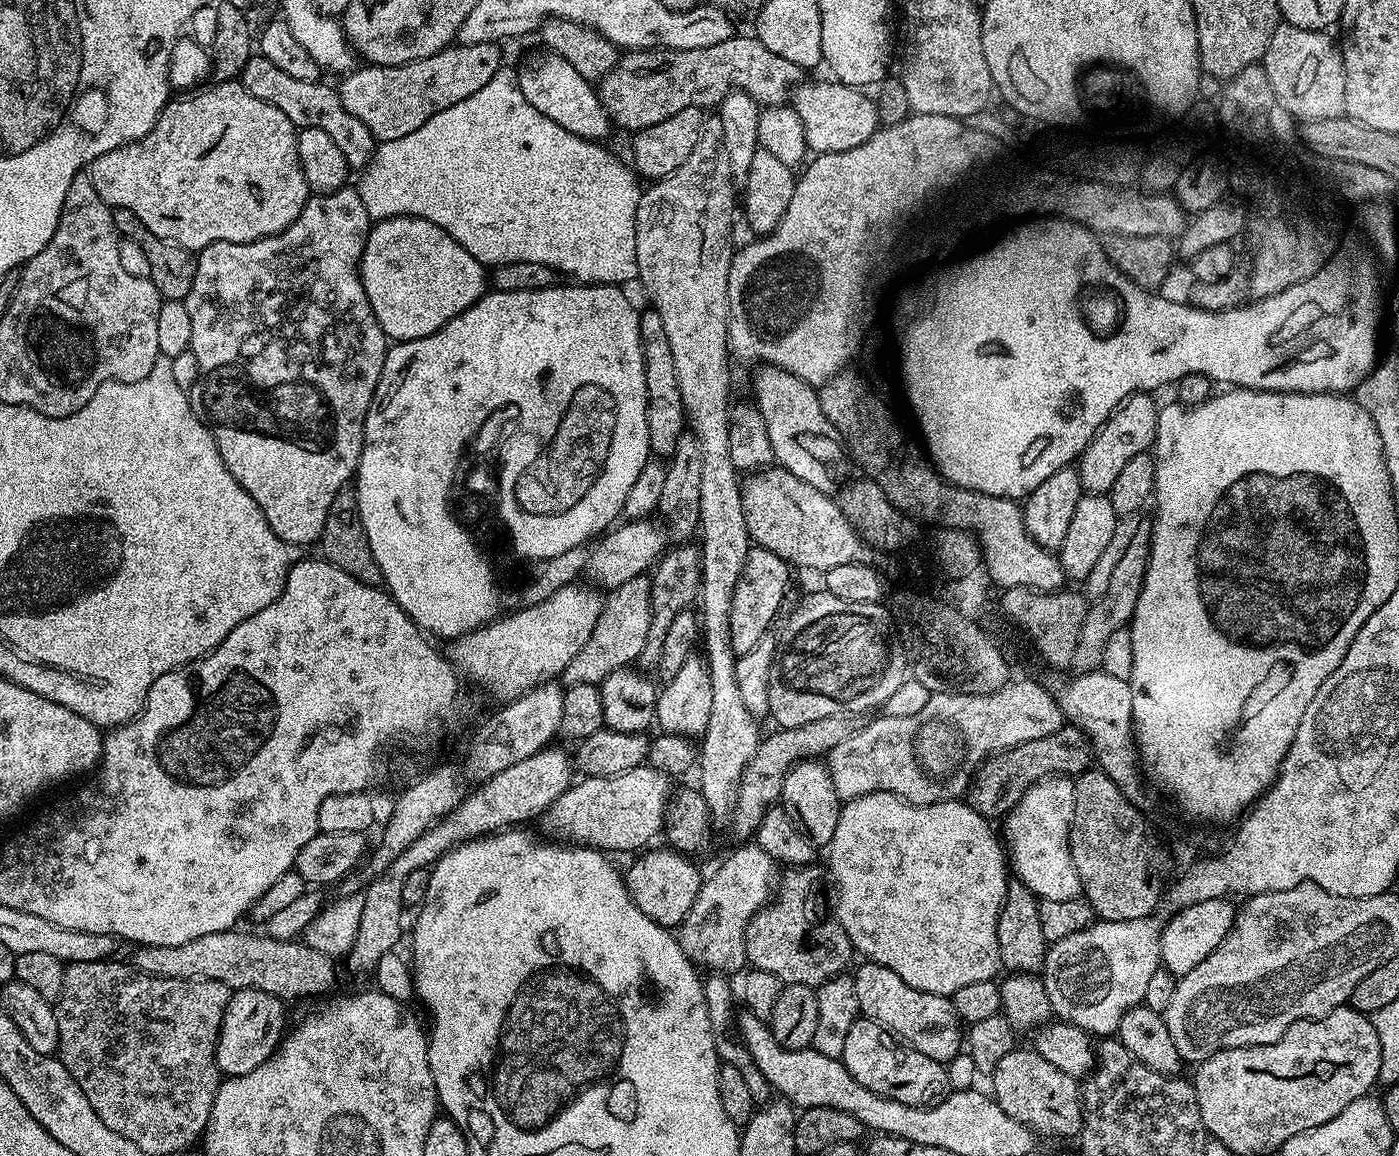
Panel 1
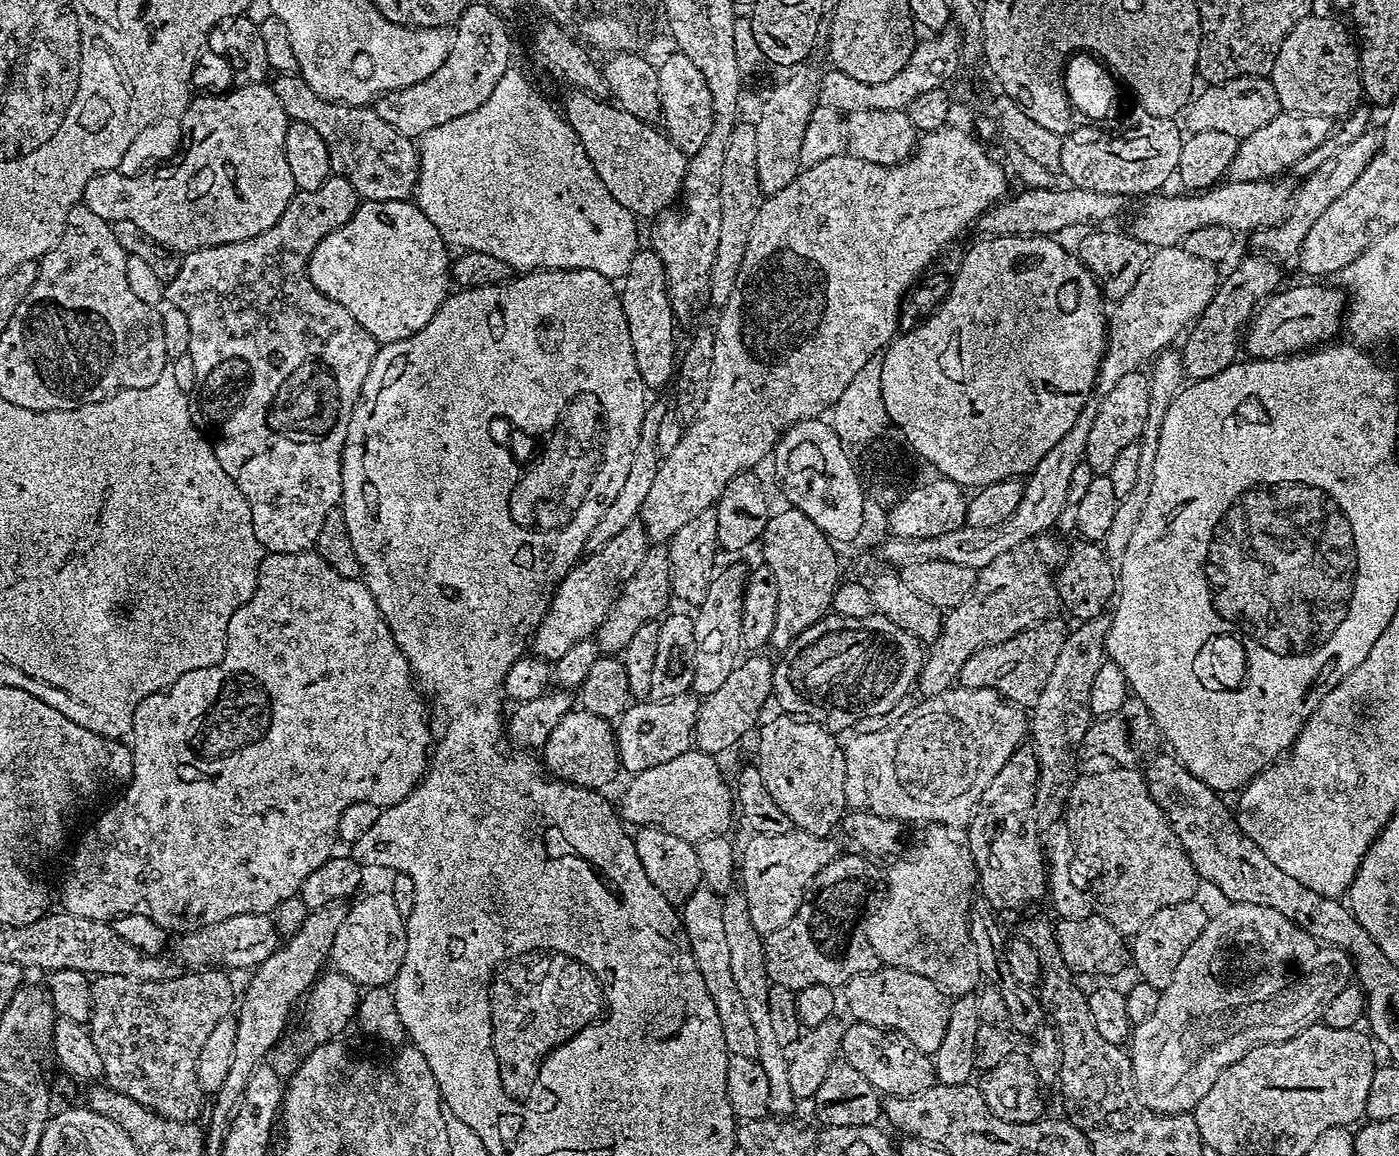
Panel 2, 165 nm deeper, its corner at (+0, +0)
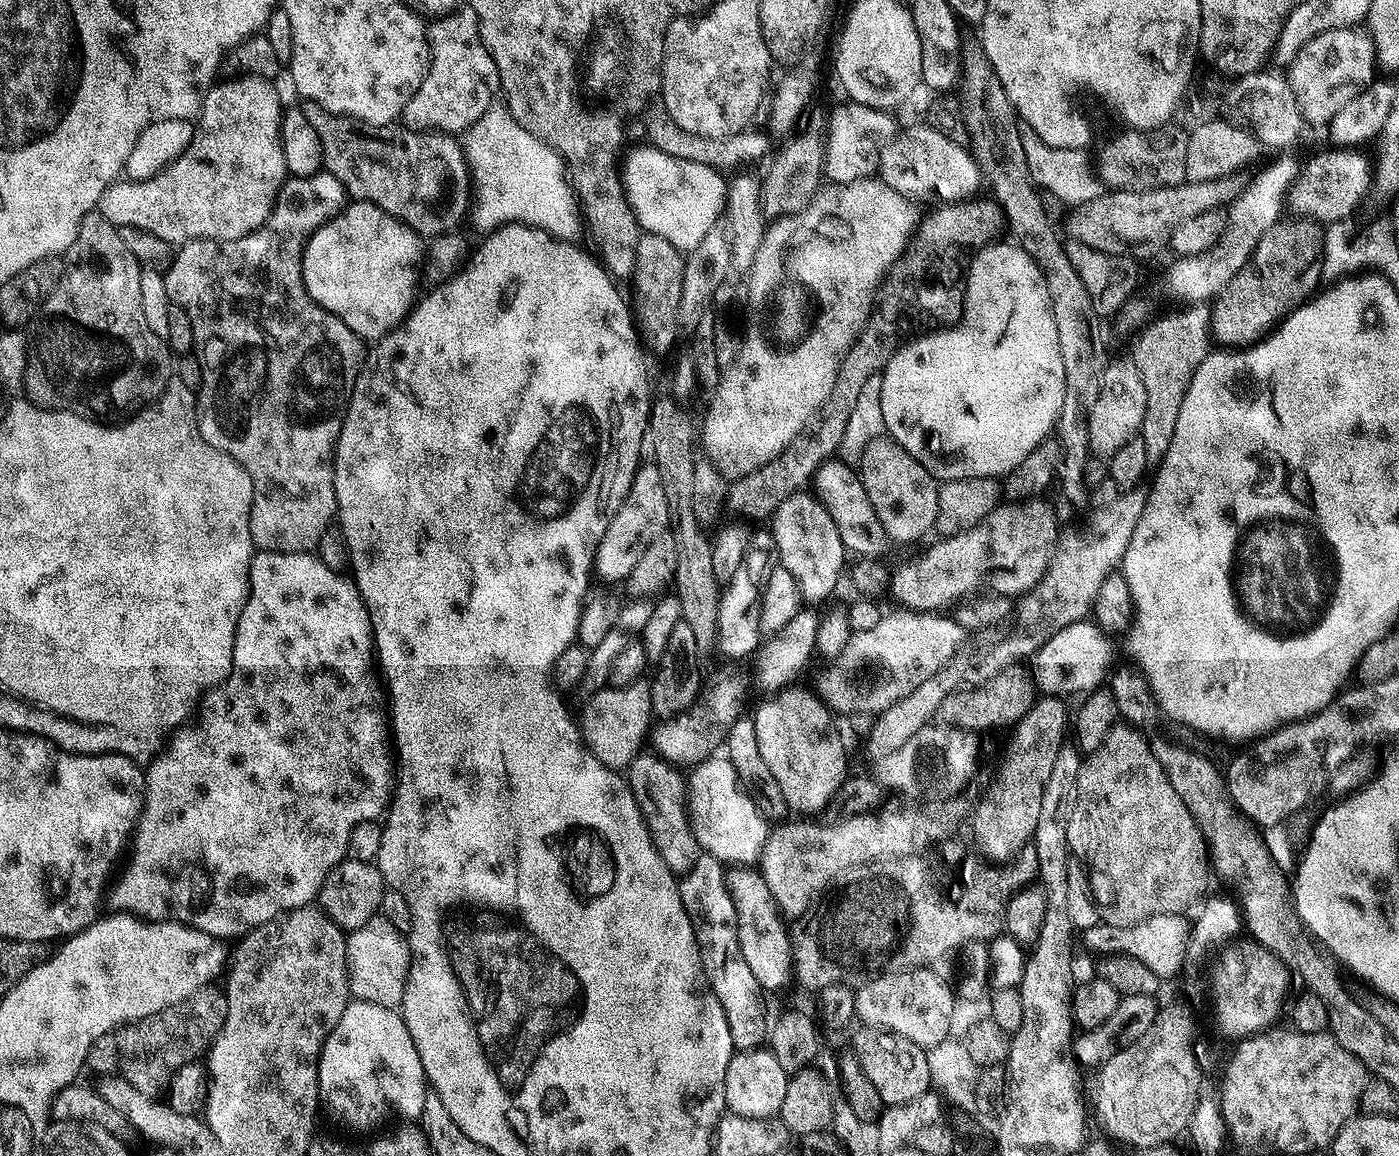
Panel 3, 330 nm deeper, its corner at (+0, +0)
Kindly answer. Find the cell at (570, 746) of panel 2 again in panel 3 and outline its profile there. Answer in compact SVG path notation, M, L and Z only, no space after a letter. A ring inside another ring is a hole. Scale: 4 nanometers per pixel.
M641 678L624 688L605 686L587 699L584 713L578 716L585 743L607 768L627 769L629 762L645 747L654 724L651 683Z

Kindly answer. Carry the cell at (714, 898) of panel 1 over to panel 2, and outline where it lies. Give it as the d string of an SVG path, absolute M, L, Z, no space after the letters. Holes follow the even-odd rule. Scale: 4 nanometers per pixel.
M793 830L756 834L744 848L738 860L738 876L744 879L742 891L748 900L750 922L762 934L782 930L790 918L803 906L817 876L838 855L832 838L815 836L809 832Z

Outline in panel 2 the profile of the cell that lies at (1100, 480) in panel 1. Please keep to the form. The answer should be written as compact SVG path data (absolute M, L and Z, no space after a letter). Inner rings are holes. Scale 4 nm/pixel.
M1134 371L1126 374L1124 378L1119 378L1114 385L1114 390L1099 397L1094 426L1090 429L1083 458L1083 463L1090 466L1093 474L1108 475L1108 471L1114 467L1114 462L1118 459L1118 454L1122 454L1126 446L1139 441L1142 430L1146 426L1146 418L1150 414L1149 383L1149 377L1143 371Z

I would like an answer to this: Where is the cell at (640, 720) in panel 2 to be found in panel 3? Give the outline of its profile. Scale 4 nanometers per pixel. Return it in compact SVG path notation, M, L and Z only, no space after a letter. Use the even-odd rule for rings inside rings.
M728 672L718 673L708 696L709 712L689 710L680 716L673 716L670 720L657 723L650 732L651 747L657 755L677 766L700 764L706 758L714 755L714 750L723 745L733 720L745 711L744 699L747 696L748 680L746 677L731 676Z

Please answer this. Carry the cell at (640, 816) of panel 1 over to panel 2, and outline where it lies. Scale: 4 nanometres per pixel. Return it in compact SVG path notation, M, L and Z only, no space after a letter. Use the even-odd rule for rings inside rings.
M689 750L678 758L670 758L670 762L650 766L650 770L642 770L631 777L632 780L624 788L618 800L618 815L625 825L660 828L664 832L674 834L683 840L705 840L708 836L723 836L732 824L732 808L734 812L734 792L724 781L720 768L716 765L717 757L711 752Z

